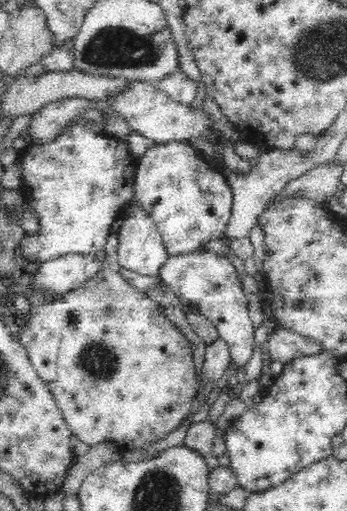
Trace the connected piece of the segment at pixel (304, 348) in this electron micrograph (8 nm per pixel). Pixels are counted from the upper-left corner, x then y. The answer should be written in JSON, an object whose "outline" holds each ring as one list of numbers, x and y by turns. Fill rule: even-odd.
{"outline":[[279,326,268,336,266,342,272,361,279,361,283,365,291,363,299,356,317,355,322,351,321,345,311,338]]}

